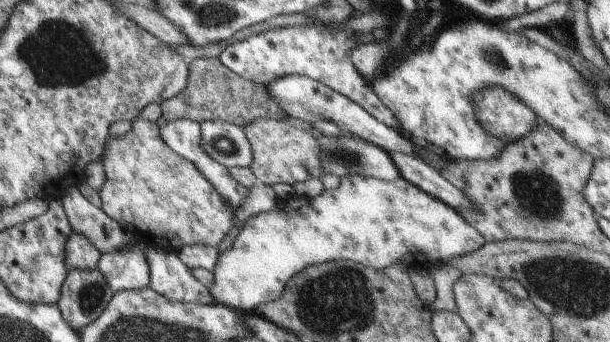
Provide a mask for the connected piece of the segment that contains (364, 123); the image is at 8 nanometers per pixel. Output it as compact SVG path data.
M307 75L282 76L275 79L273 83L267 83L266 93L282 111L293 118L301 118L307 122L314 123L319 120L327 120L336 124L345 134L359 137L372 145L382 148L387 153L403 152L409 156L419 156L417 148L411 146L409 140L401 138L395 130L387 128L385 124L377 122L371 114L367 114L359 104L347 98L344 94L325 86L321 81L315 80Z

